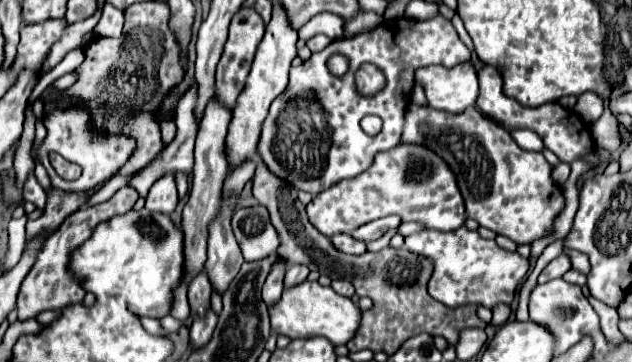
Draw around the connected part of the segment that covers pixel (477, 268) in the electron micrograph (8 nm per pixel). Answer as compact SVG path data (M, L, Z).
M459 227L451 233L439 233L437 229L425 229L405 237L405 247L411 253L423 255L431 261L433 273L429 279L429 295L449 305L511 305L519 285L529 271L529 259L515 251L501 249L493 239L479 237L477 231Z

